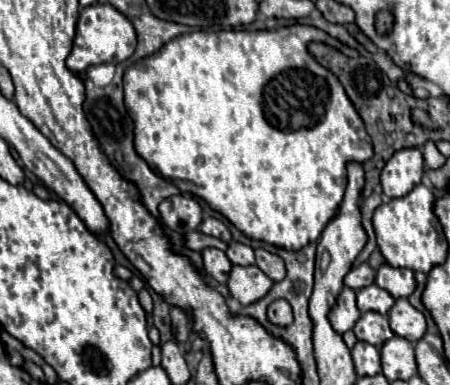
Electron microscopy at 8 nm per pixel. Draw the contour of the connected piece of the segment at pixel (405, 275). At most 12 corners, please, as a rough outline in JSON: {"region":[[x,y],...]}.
{"region":[[377,269],[375,285],[393,299],[417,289],[411,269]]}

